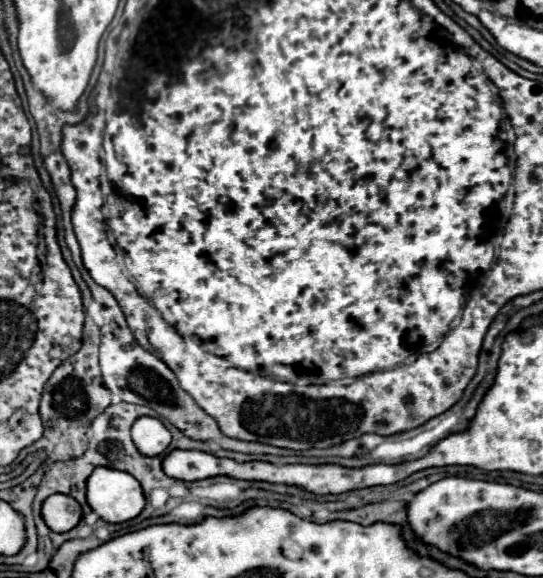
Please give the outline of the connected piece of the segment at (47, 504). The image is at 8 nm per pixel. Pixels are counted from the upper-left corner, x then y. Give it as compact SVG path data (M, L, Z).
M52 494L42 504L42 518L50 530L68 532L80 522L82 510L80 510L80 504L72 496Z

